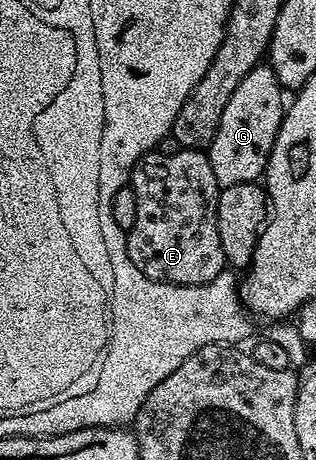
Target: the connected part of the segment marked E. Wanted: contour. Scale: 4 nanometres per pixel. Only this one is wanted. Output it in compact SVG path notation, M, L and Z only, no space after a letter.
M174 148L171 154L145 154L134 165L128 185L136 194L136 222L126 234L128 260L148 276L164 284L199 286L216 280L227 269L224 248L218 231L218 191L216 175L212 172L209 157L201 150Z

